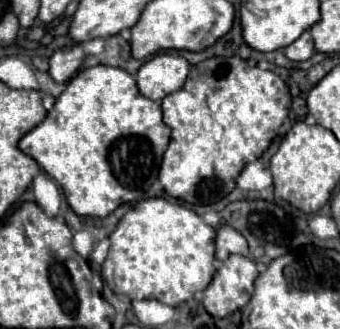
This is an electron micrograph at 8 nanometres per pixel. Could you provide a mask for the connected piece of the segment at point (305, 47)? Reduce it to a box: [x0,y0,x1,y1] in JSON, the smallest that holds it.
[284,31,314,61]

